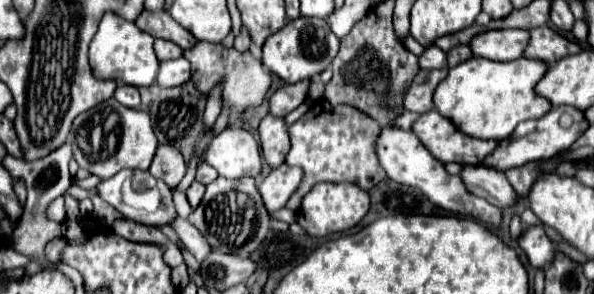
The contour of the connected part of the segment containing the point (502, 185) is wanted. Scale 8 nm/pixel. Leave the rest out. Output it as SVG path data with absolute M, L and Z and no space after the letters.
M461 165L461 179L469 193L487 199L491 205L505 209L515 203L515 191L505 173L487 169L483 165Z

